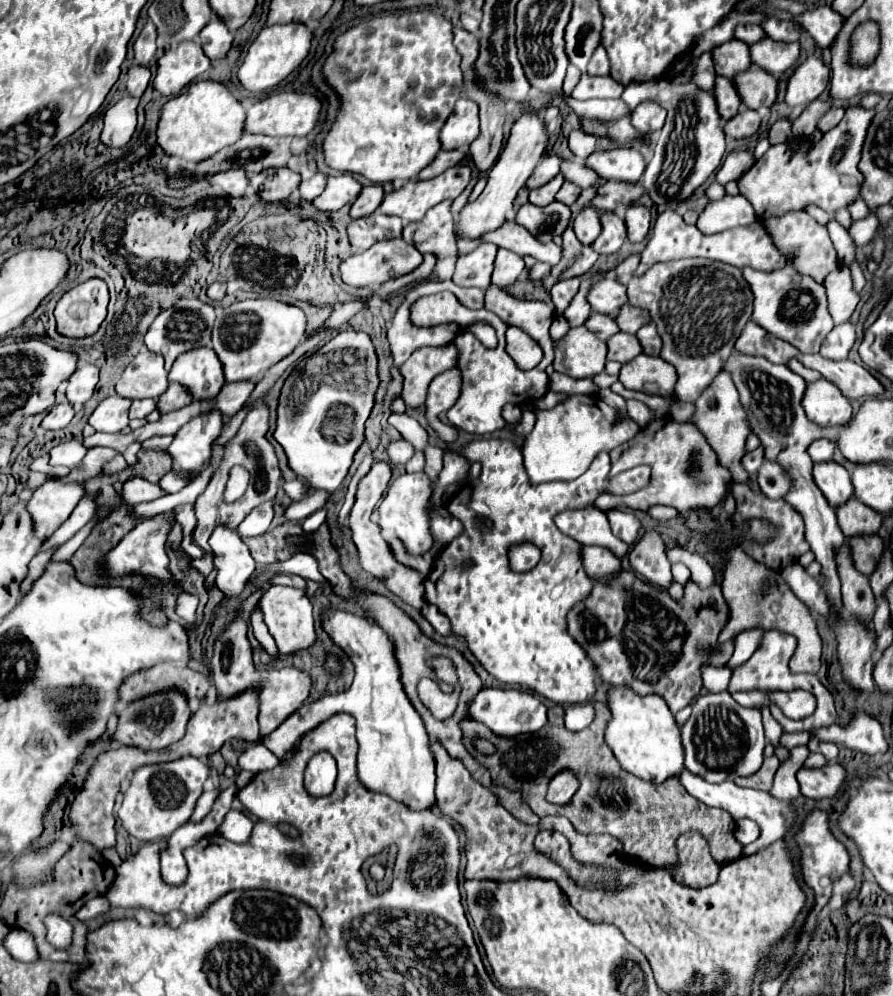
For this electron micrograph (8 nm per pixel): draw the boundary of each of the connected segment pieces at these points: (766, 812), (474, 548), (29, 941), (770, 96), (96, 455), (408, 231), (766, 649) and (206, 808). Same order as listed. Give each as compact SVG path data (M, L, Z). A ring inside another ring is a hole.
M683 770L679 774L679 780L683 784L683 788L699 802L707 804L707 806L715 806L715 808L721 808L721 810L727 810L731 812L733 818L741 820L741 818L751 818L759 824L761 828L761 836L759 840L755 840L753 844L749 844L745 850L743 850L743 856L749 856L749 854L755 854L759 850L763 850L763 846L771 846L773 842L777 842L793 824L795 824L795 812L791 808L789 802L779 802L775 798L771 798L767 792L759 792L759 790L751 790L751 788L741 788L737 786L735 782L727 780L727 782L721 782L721 784L711 784L711 782L705 782L701 776L689 772L689 770Z
M475 440L469 446L461 450L461 454L469 462L481 462L483 470L481 476L469 486L461 488L447 504L447 510L457 518L463 520L465 532L449 542L449 546L439 554L439 576L429 576L425 580L425 600L435 604L451 622L451 628L457 634L463 634L467 638L469 650L473 656L481 662L481 666L497 680L505 684L517 684L525 686L527 690L555 702L561 706L569 704L581 704L589 702L595 694L595 664L587 658L583 648L575 644L575 640L565 632L567 622L565 616L571 610L571 606L587 596L591 590L591 580L583 570L581 564L581 548L579 542L573 542L569 536L563 536L559 528L555 526L553 518L555 514L571 508L585 508L587 504L593 504L595 498L601 492L613 491L637 491L644 485L648 485L651 478L651 468L646 465L637 466L622 472L614 478L609 478L611 460L609 454L599 454L591 468L569 482L543 482L543 484L531 484L525 468L523 468L523 456L521 450L509 442L509 440ZM481 518L491 520L493 526L485 526ZM517 544L533 544L541 550L541 560L533 570L527 572L513 572L509 568L509 548ZM465 560L473 560L475 566L469 570L463 570Z
M13 928L7 938L3 940L7 952L15 958L15 960L21 960L21 962L35 962L39 958L39 952L35 948L35 942L33 942L33 936L25 930L19 930L19 928Z
M747 68L747 72L733 76L733 80L741 102L751 110L769 108L777 98L777 80L767 70Z
M91 448L87 450L87 456L83 458L83 464L79 464L79 468L73 468L65 478L55 478L55 480L61 484L85 482L87 478L99 476L103 464L109 462L113 456L115 456L115 450L111 448Z
M445 200L431 208L423 220L405 224L403 240L413 244L421 254L435 254L437 258L459 256L449 206L451 202Z
M767 630L765 636L763 636L761 646L757 648L757 652L743 666L733 670L733 676L731 676L731 682L729 682L729 692L753 690L753 688L761 688L761 690L795 690L795 688L803 688L803 690L809 690L817 698L817 710L811 716L807 716L803 720L791 720L781 710L775 710L775 706L773 706L773 710L771 710L773 718L783 726L785 732L799 732L799 730L811 732L813 728L831 726L837 720L837 712L835 712L833 696L829 694L829 690L819 682L819 678L815 674L793 674L789 670L789 660L795 652L795 646L797 646L797 642L791 634L785 634L785 632L779 632L779 630ZM829 716L831 716L831 724L829 724Z
M209 786L205 787L203 794L198 799L194 808L191 820L201 822L211 812L211 808L213 808L213 804L215 804L215 800L217 800L219 794L219 789L210 788Z

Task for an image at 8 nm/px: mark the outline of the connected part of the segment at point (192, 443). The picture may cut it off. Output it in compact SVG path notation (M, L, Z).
M215 408L211 412L203 412L203 416L195 416L195 420L191 420L191 424L185 424L185 428L179 428L179 432L173 436L171 446L167 448L167 452L173 456L173 470L201 468L201 464L211 456L211 444L219 436L219 432L221 432L221 416L219 412L215 412Z

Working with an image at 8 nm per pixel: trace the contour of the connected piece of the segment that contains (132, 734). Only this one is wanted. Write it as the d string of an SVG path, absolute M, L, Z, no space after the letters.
M161 692L155 696L147 696L127 706L127 710L119 716L115 742L125 746L135 746L147 752L163 750L175 742L179 742L185 734L185 726L189 722L189 706L183 694L179 692Z

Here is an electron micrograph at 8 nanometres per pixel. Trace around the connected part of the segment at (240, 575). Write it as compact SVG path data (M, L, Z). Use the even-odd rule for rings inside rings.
M223 526L215 528L209 544L215 554L215 560L213 560L217 568L215 586L227 598L239 598L257 566L249 554L249 548L237 536L235 530L229 530Z

